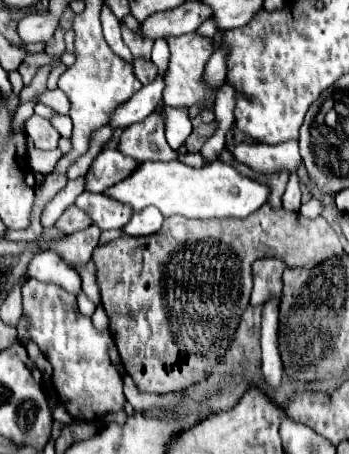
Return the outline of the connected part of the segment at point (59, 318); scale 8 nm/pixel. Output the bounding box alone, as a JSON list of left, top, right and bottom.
[23,278,123,420]

